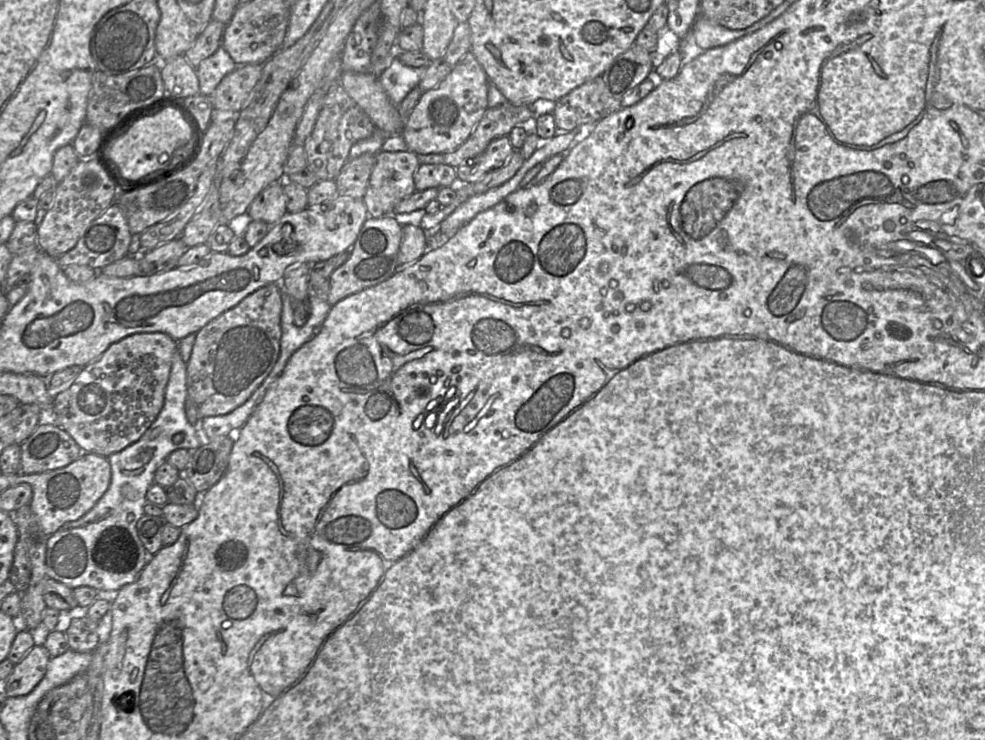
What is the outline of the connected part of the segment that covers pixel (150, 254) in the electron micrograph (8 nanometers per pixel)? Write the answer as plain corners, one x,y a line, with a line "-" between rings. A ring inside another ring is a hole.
178,237
149,251
143,251
139,255
139,275
136,276
149,276
175,268
187,249

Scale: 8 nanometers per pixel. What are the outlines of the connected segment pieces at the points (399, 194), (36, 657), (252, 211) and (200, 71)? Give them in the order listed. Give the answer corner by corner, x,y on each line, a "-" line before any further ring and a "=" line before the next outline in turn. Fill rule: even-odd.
381,150
375,157
376,162
363,197
368,211
368,218
381,218
392,215
395,207
416,191
414,174
420,165
417,154
410,151
387,152
=
34,645
25,657
14,665
9,677
2,681
1,690
8,697
30,693
43,679
51,658
44,645
=
276,181
263,189
251,202
247,216
251,220
274,225
287,212
285,195
281,181
=
220,45
213,55
202,60
196,67
200,94
212,96
220,81
237,66
224,47

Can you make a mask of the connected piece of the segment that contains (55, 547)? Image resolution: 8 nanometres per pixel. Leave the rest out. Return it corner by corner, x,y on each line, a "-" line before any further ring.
192,333
178,341
178,350
172,359
169,380
164,395
164,404
155,421
141,438
122,451
111,454
108,458
111,466
111,482
105,494
94,507
75,521
62,525
48,536
46,549
46,575
71,589
89,586
98,591
119,591
123,586
136,581
137,576
151,559
151,555
143,546
137,532
137,522
145,514
144,505
148,502
146,493
154,483
157,468
177,449
195,450
208,444
200,425
192,425
185,413
185,401
188,396
186,380
186,364
190,359
196,334

